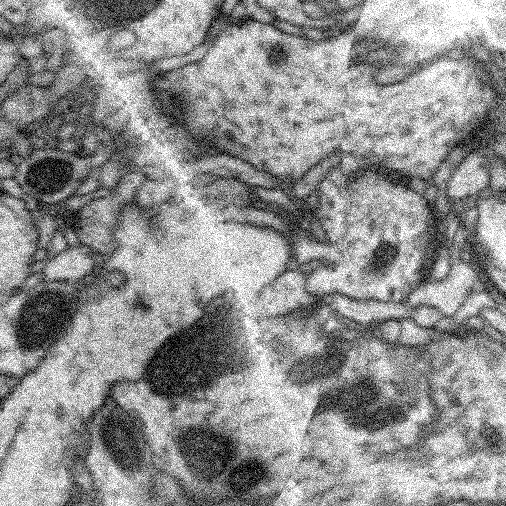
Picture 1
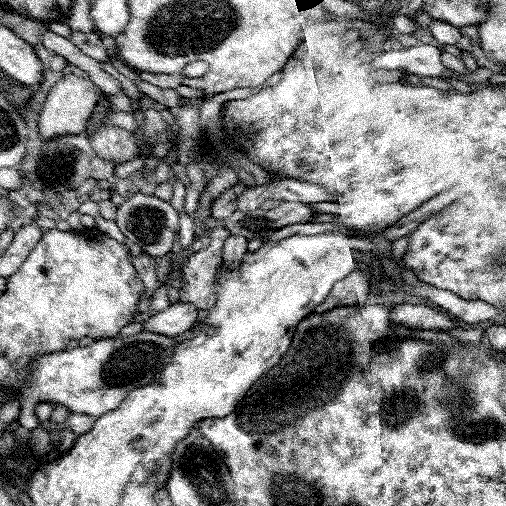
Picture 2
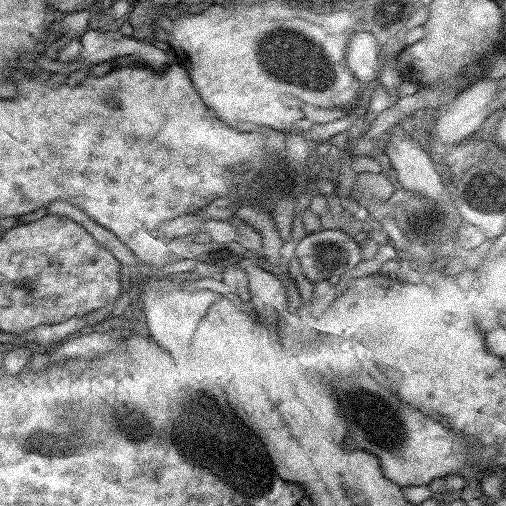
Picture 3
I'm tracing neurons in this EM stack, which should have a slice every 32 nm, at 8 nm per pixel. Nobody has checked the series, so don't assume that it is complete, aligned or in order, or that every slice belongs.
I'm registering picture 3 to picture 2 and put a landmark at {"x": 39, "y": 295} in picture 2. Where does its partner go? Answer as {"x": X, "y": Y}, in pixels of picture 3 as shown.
{"x": 451, "y": 351}

